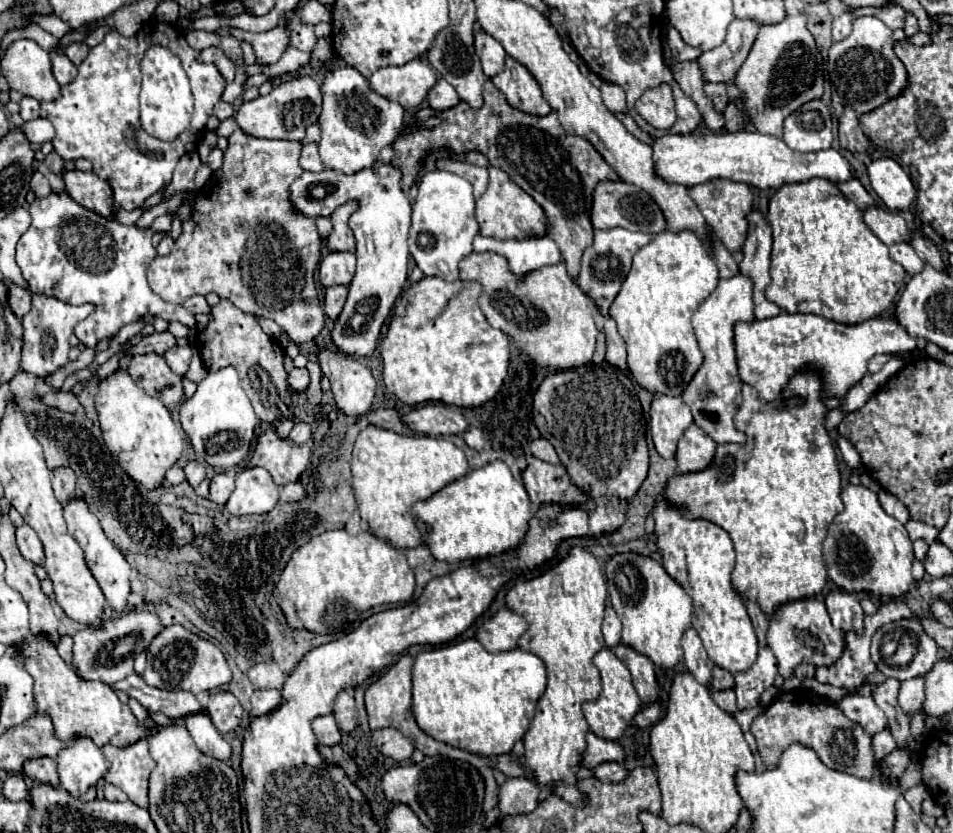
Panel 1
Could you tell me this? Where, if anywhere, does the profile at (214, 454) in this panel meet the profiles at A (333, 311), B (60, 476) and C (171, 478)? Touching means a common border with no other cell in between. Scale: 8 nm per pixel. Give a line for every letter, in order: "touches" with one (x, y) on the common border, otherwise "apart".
A: apart
B: apart
C: apart

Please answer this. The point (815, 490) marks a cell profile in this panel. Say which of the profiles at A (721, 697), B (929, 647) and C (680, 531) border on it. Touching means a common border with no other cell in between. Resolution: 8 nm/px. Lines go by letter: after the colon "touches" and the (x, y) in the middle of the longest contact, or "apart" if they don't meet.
A: apart
B: apart
C: touches (718, 526)

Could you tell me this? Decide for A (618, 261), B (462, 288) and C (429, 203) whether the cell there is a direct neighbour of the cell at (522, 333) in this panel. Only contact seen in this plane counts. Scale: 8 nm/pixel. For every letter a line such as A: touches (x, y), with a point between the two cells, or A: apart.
A: touches (581, 290)
B: touches (482, 311)
C: touches (459, 264)

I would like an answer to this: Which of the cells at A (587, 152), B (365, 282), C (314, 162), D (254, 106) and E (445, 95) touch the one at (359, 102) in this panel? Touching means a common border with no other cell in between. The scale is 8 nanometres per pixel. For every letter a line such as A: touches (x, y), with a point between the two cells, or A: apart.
A: touches (400, 133)
B: touches (353, 172)
C: touches (319, 156)
D: touches (322, 100)
E: apart

